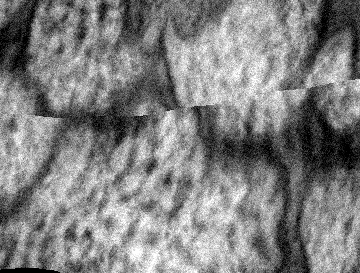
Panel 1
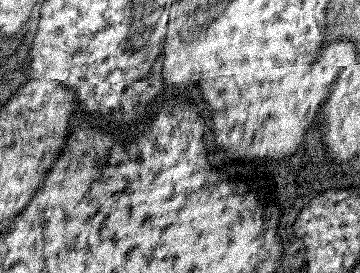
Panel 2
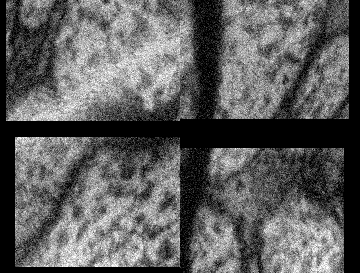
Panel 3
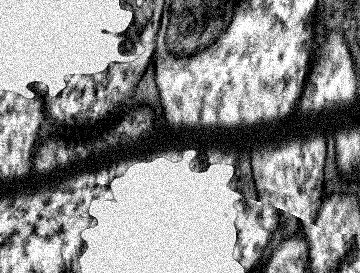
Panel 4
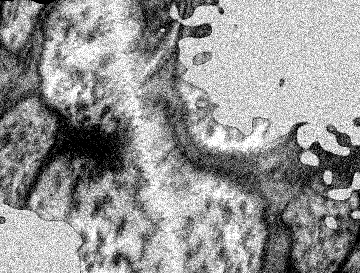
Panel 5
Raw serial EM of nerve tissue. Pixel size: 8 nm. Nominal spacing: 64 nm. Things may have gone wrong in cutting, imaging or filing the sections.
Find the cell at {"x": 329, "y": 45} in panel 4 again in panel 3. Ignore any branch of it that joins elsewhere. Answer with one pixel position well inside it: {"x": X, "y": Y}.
{"x": 328, "y": 83}

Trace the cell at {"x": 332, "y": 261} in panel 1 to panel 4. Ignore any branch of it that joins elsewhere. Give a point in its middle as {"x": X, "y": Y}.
{"x": 287, "y": 166}

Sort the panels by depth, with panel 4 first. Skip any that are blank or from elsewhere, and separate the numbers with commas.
4, 1, 2, 5, 3

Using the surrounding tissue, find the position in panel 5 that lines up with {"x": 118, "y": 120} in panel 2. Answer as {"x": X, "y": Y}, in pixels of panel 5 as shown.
{"x": 97, "y": 130}

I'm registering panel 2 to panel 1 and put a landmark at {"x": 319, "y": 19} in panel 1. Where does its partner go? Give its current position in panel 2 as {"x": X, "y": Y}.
{"x": 318, "y": 13}

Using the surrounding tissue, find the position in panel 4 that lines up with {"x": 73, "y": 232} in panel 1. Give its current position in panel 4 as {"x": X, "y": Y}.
{"x": 82, "y": 212}

